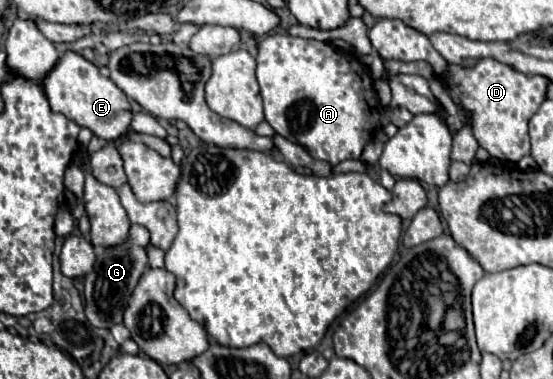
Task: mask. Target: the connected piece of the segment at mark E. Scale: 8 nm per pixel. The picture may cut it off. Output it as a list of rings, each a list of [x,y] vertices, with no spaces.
[[[67,50],[59,62],[43,78],[43,90],[51,104],[53,112],[61,112],[65,118],[75,120],[81,128],[89,128],[95,136],[105,140],[115,140],[125,134],[131,124],[131,104],[127,96],[105,76],[99,74],[99,68],[85,60],[81,54]]]

